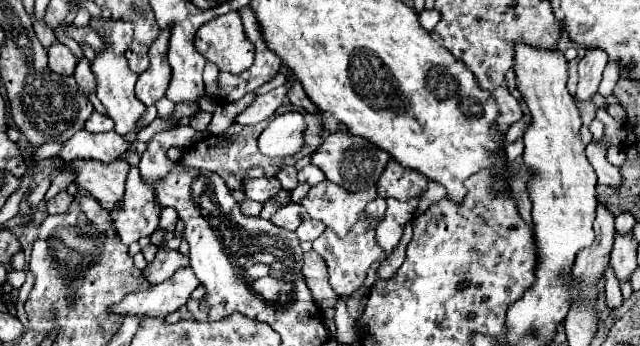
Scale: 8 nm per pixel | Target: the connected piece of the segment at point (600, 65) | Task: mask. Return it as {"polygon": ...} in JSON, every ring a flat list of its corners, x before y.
{"polygon":[[589,49,585,57,579,61,579,85,575,91,575,99,589,101,601,83,603,69,607,65,607,53,601,49]]}

